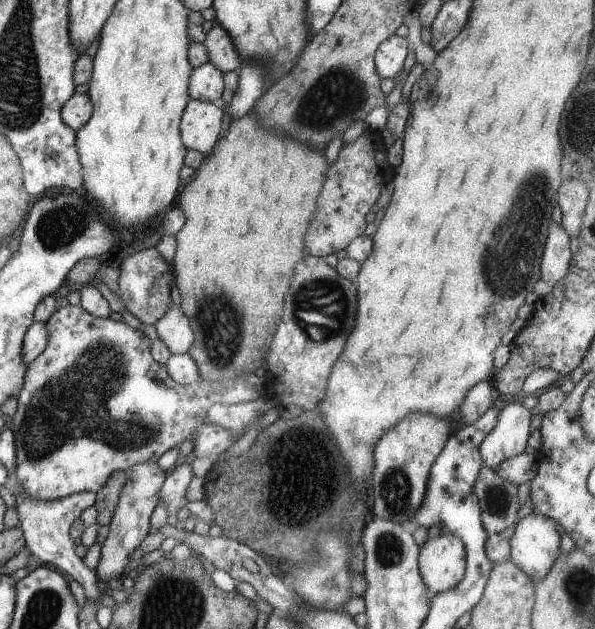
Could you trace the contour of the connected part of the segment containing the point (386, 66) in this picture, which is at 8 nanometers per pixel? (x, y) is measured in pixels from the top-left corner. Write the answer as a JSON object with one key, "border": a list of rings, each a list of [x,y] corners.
{"border":[[[396,35],[376,47],[373,63],[380,79],[394,78],[401,70],[407,54],[406,38]]]}

